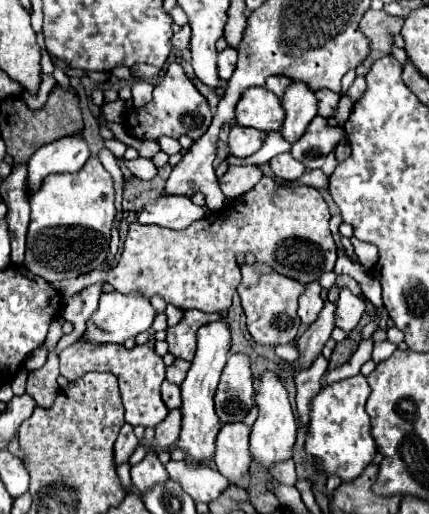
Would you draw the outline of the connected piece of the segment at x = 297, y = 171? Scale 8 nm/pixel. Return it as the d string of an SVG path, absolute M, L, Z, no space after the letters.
M289 152L275 156L271 160L271 170L281 180L297 180L297 178L301 178L305 174L305 166L301 162L297 162L297 160L293 160L293 156Z

